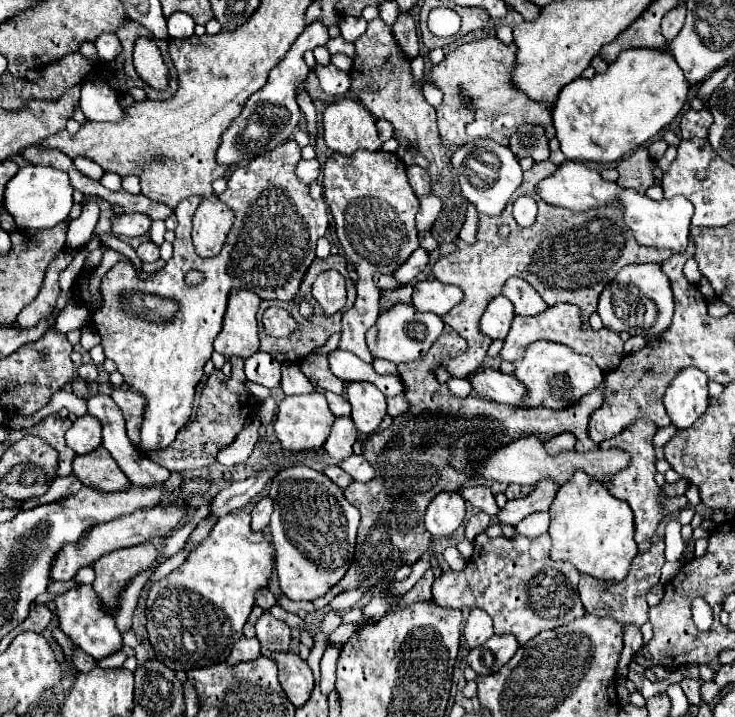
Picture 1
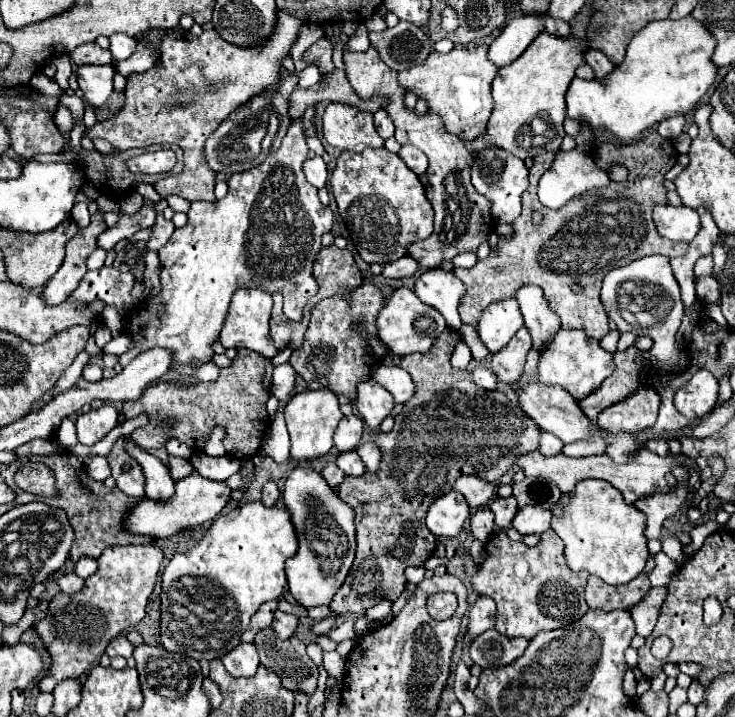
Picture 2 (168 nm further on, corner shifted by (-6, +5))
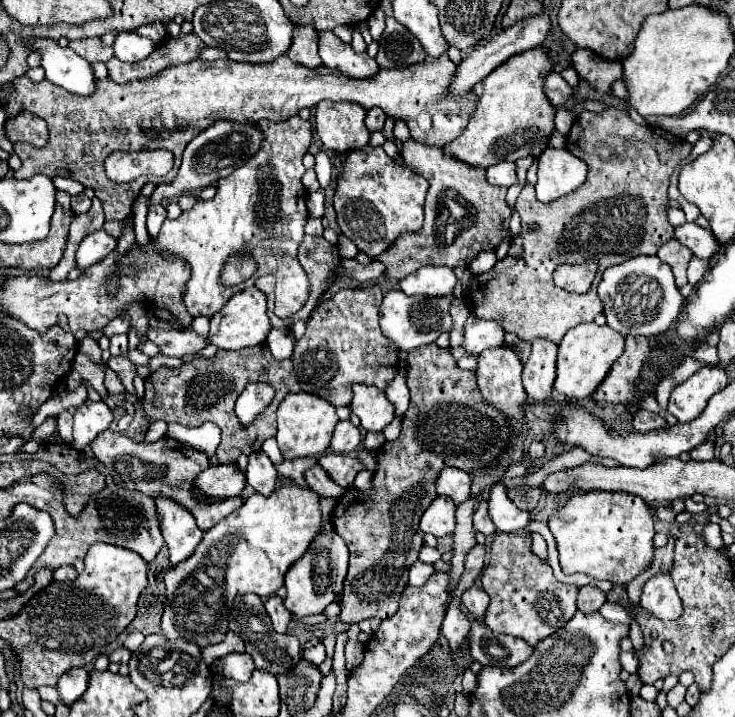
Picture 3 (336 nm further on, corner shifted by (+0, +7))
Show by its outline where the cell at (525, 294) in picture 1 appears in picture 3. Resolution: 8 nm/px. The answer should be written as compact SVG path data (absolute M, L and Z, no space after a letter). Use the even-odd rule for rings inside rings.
M546 338L532 340L532 352L524 364L522 382L532 402L546 402L556 378L556 350L558 346Z

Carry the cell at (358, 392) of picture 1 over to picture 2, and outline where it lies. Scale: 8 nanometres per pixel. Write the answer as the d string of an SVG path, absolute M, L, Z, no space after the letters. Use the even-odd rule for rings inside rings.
M374 380L358 384L356 410L370 428L378 428L380 422L392 412L392 408L394 408L394 398L386 388L376 384Z

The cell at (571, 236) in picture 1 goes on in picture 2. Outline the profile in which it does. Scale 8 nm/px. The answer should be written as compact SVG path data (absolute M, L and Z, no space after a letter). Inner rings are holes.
M648 132L642 138L638 138L638 142L628 142L628 144L618 144L612 140L596 140L592 156L594 162L602 168L602 170L610 170L612 164L620 164L628 168L628 178L626 182L610 182L610 186L600 188L600 190L592 190L588 194L582 194L574 200L570 200L566 206L562 206L560 210L550 210L546 206L542 206L538 202L536 196L536 184L540 174L552 164L554 160L554 153L546 152L545 154L538 154L534 158L534 166L530 168L530 186L528 190L522 194L522 212L518 216L518 220L512 222L514 228L514 238L510 242L506 240L498 240L498 252L490 254L484 260L478 260L472 268L454 268L454 274L464 282L466 286L466 294L462 296L460 302L460 316L462 322L466 324L478 324L480 314L484 312L484 308L492 302L500 302L500 300L508 300L516 296L516 290L520 286L526 284L536 284L542 288L550 310L556 310L556 314L560 316L560 322L564 328L574 330L574 328L582 328L586 330L586 334L590 338L604 338L604 334L608 334L608 316L604 316L604 308L600 302L600 286L602 286L602 278L616 266L626 266L638 258L644 256L652 256L652 254L662 254L666 258L674 258L674 256L682 256L686 254L688 244L684 242L672 242L662 238L656 232L654 220L652 220L652 208L656 204L668 204L666 200L666 188L664 188L664 176L666 172L676 164L678 158L678 150L674 148L674 142L668 138L662 138L658 132ZM534 212L542 212L544 218L540 224L532 224L532 214ZM570 284L582 284L584 290L574 294L570 290Z

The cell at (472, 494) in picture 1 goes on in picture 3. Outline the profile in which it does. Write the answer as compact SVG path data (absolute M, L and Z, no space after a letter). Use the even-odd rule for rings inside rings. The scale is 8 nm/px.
M444 468L436 482L436 492L450 496L458 506L472 498L472 476L458 468Z

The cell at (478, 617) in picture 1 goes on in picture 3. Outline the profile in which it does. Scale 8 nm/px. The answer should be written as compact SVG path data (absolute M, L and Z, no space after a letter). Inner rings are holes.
M472 586L472 588L468 588L468 590L464 592L462 604L466 606L466 610L468 610L476 620L480 620L480 618L484 616L484 612L486 612L488 604L490 604L490 596L488 596L482 588Z

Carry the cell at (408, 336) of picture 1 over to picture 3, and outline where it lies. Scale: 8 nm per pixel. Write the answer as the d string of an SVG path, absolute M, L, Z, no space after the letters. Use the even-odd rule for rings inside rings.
M392 290L384 296L380 306L380 328L382 334L398 346L398 350L410 352L424 344L434 342L444 330L452 330L452 318L448 314L452 298L428 298L428 296L406 296L402 290Z

